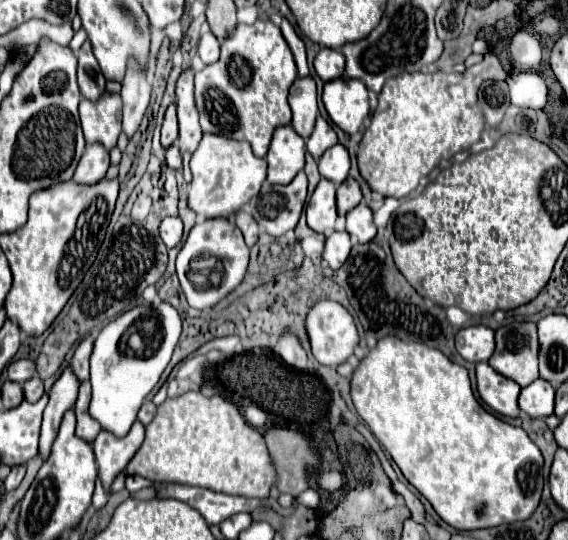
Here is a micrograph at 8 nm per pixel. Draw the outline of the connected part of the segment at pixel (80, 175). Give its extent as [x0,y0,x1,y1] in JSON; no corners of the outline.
[74,142,110,184]

